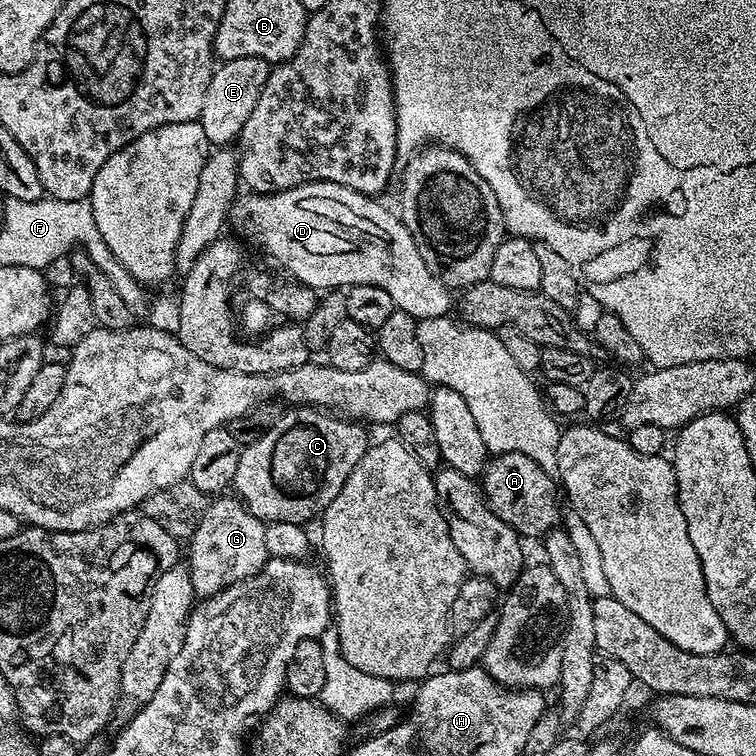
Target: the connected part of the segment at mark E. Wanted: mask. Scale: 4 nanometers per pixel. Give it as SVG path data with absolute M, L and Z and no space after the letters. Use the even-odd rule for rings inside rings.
M257 56L225 60L213 71L198 121L202 130L206 130L209 145L228 146L239 137L242 126L246 126L246 118L254 114L254 106L258 106L258 98L262 98L269 71L268 61Z

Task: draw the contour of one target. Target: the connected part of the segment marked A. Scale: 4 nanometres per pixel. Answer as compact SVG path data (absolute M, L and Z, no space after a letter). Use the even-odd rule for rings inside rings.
M500 452L493 455L482 473L482 487L490 510L494 510L494 514L498 514L498 518L502 518L502 522L510 525L521 538L542 538L561 523L562 496L553 473L542 470L542 466L526 454Z

